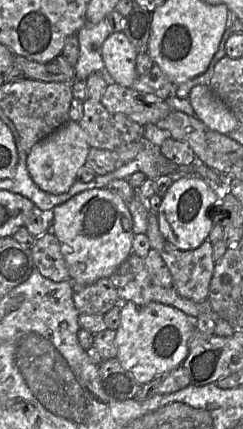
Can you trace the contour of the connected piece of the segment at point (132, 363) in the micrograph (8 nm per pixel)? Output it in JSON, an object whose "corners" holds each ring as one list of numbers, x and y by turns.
{"corners":[[128,301,120,311,120,324,115,336,116,358,138,383,145,385,183,364,188,355,189,340,196,329,196,321,197,318,169,305,150,302,139,306]]}

